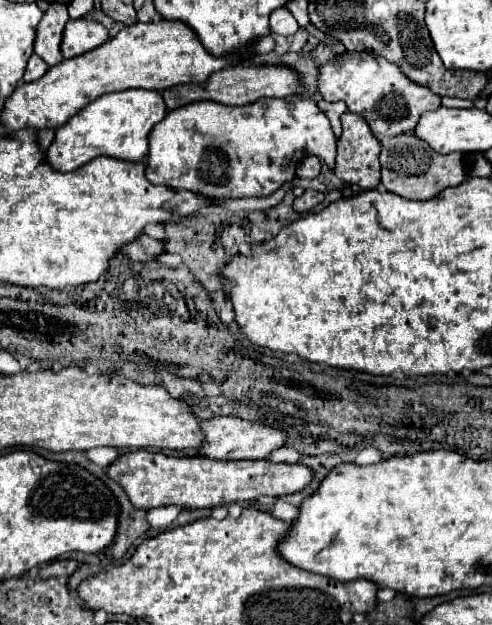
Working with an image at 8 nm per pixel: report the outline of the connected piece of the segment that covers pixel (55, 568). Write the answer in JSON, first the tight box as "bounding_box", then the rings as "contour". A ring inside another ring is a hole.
{"bounding_box":[40,559,78,579],"contour":[[[58,559],[58,561],[52,561],[52,563],[44,565],[40,569],[40,577],[42,579],[48,579],[48,577],[70,577],[76,567],[78,567],[78,561],[74,561],[74,559]]]}

